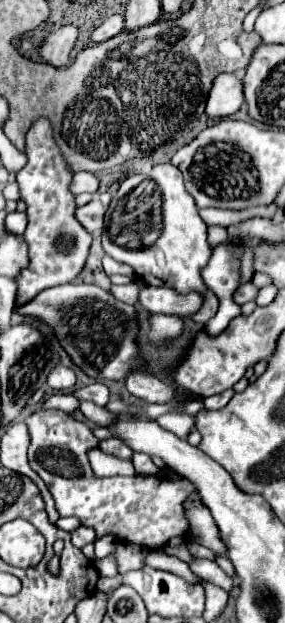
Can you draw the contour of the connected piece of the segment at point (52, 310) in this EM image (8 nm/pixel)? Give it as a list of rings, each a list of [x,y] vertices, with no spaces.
[[[63,284],[39,292],[27,304],[19,308],[21,314],[39,316],[45,320],[59,338],[61,346],[69,352],[71,360],[95,380],[121,380],[129,370],[139,368],[133,364],[137,358],[137,322],[135,308],[113,298],[93,284]]]

